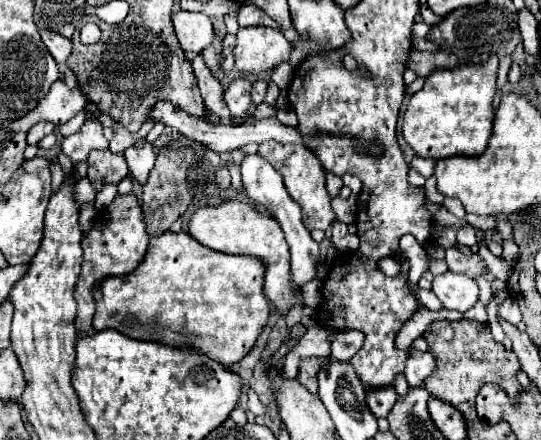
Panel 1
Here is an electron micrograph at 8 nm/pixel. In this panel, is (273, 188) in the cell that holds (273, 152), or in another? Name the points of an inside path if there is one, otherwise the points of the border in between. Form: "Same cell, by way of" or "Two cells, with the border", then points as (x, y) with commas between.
Two cells, with the border (258, 154), (269, 161), (281, 174), (287, 193), (293, 198), (293, 201), (296, 201), (301, 206), (303, 223), (310, 232)

